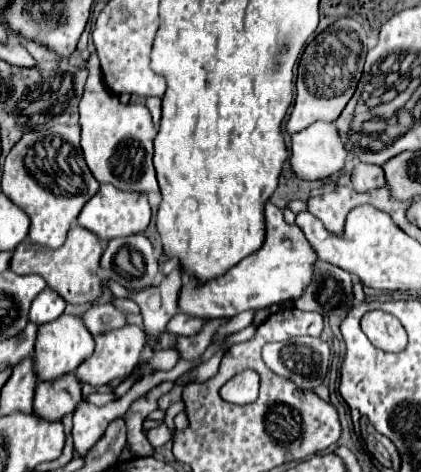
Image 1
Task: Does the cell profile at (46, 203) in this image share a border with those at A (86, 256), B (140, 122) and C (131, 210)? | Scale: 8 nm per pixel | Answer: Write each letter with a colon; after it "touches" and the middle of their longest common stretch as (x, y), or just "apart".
A: touches (51, 248)
B: touches (84, 157)
C: touches (86, 203)

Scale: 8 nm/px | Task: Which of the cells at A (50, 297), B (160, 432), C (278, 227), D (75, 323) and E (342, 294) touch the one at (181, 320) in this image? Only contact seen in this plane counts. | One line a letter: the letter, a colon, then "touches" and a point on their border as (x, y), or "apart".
A: apart
B: apart
C: touches (191, 316)
D: apart
E: apart

